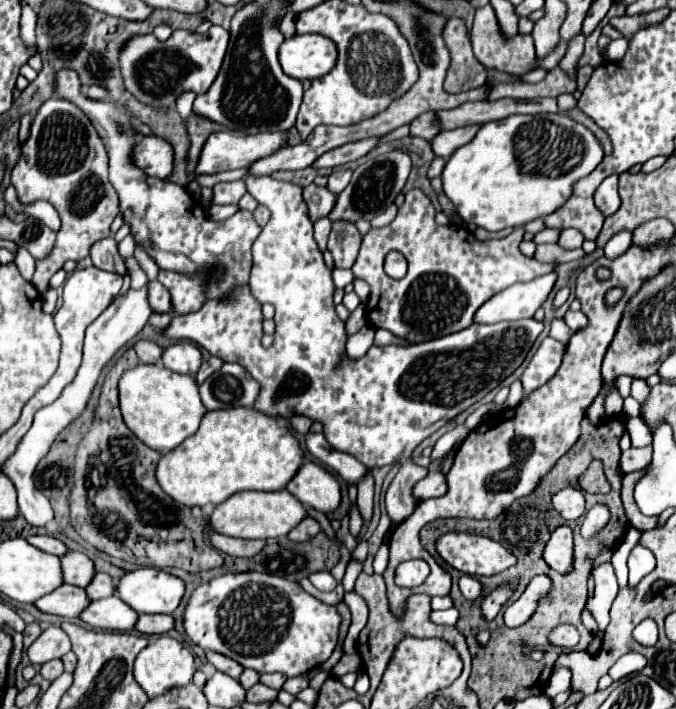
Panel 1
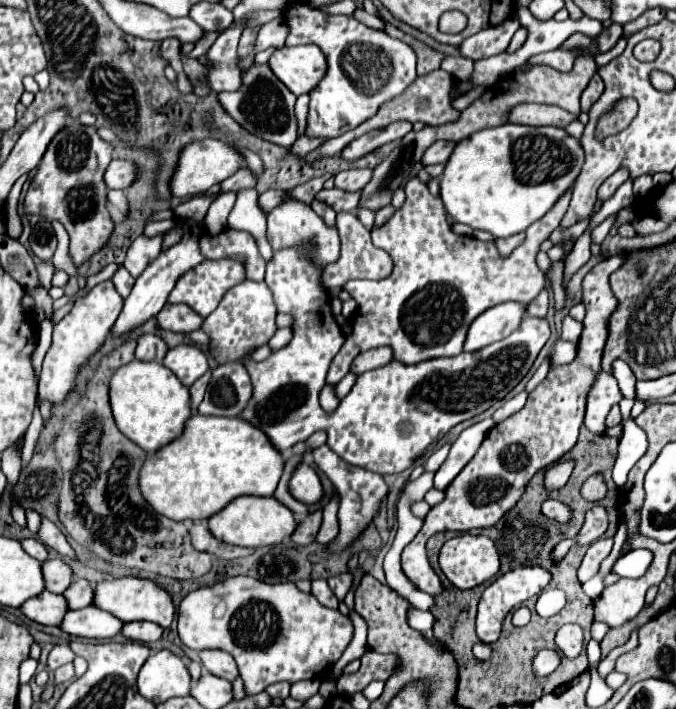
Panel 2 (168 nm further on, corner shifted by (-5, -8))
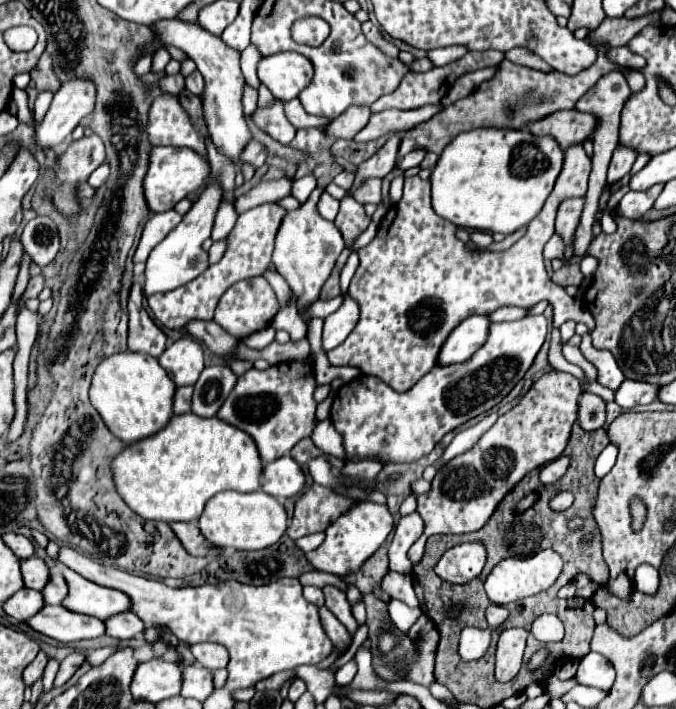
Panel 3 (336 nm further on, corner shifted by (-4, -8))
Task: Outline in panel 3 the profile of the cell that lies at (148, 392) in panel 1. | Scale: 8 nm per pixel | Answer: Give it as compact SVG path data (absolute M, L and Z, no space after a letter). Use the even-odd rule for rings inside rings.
M133 351L105 357L97 365L89 389L91 405L95 407L95 411L99 411L107 429L111 429L111 433L127 445L155 435L167 425L173 415L173 395L175 385L171 383L159 361L147 353Z

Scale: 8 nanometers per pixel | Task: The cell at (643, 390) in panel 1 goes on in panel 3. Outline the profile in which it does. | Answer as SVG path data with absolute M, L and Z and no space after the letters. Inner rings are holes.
M585 335L583 339L585 339L585 343L581 345L581 353L583 353L583 357L585 357L587 361L591 361L591 365L597 367L597 381L599 381L603 387L615 391L615 389L623 383L623 379L625 379L623 373L621 373L621 369L617 367L615 357L611 355L611 351L595 349L595 347L591 345L591 337L589 337L589 335Z

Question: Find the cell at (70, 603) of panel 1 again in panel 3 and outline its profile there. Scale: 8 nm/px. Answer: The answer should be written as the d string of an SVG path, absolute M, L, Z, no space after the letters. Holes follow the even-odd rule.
M19 589L19 593L15 593L15 597L9 597L3 603L3 611L9 617L15 617L17 621L29 619L41 607L43 607L43 597L39 591L33 591L33 589Z

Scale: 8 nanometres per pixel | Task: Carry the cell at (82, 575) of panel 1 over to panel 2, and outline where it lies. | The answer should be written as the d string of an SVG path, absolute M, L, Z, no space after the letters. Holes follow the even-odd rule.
M52 557L42 565L46 589L52 593L64 593L72 583L72 567L64 563L60 557Z

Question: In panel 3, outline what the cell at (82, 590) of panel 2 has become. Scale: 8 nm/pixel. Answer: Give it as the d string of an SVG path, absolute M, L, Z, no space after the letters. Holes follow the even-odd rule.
M57 571L51 573L51 577L41 593L43 593L45 605L61 605L61 601L67 595L67 585L65 585L65 579L61 577L61 573L57 573Z

